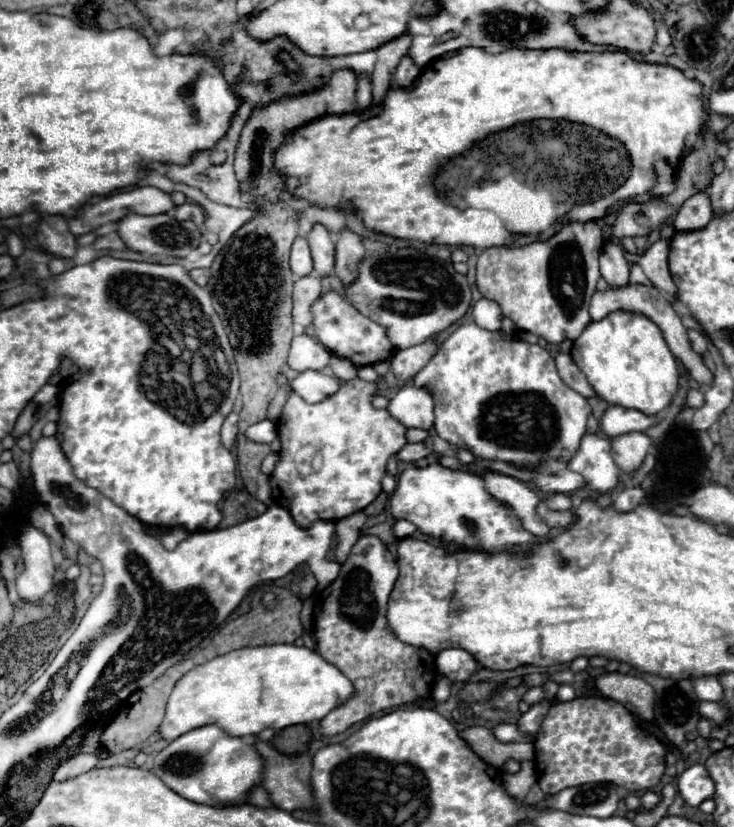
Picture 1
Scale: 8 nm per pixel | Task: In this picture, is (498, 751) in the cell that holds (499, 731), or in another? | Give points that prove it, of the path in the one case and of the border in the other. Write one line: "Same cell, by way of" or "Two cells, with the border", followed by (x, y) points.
Two cells, with the border (492, 728), (494, 731), (494, 736), (496, 736), (496, 738), (500, 740), (500, 742), (533, 743)

